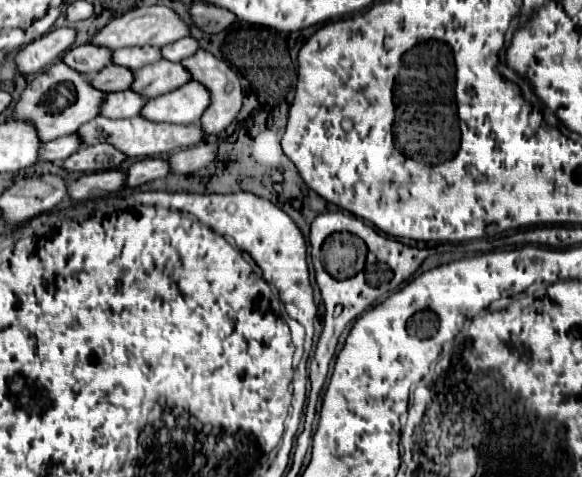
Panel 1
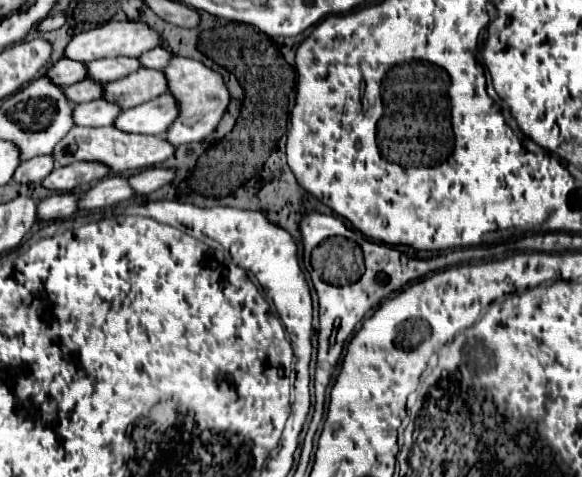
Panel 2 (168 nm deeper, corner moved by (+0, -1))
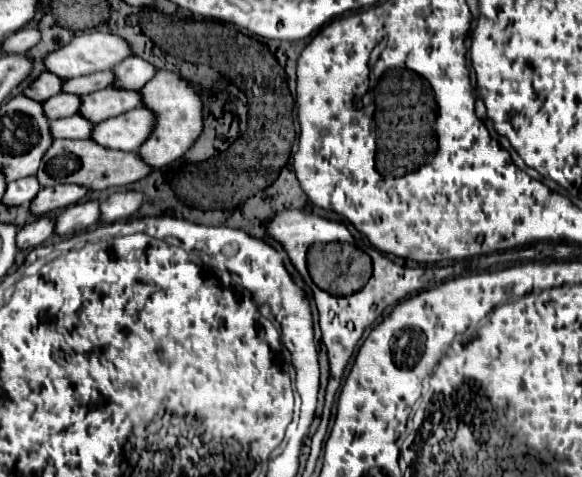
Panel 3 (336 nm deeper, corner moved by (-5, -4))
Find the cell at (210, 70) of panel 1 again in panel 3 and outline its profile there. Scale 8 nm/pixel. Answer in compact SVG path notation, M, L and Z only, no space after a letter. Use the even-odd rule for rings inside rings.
M162 70L142 88L142 96L144 96L144 106L156 112L156 126L152 136L142 144L138 152L152 168L162 168L170 162L180 160L192 148L192 144L200 138L204 128L202 126L202 110L204 110L202 94L196 90L196 84L188 82L180 74Z

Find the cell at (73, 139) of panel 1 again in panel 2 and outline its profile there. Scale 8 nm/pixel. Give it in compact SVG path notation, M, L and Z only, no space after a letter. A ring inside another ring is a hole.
M41 155L37 159L29 159L21 163L13 175L13 181L21 185L41 183L51 171L53 171L53 159L49 159L49 155Z

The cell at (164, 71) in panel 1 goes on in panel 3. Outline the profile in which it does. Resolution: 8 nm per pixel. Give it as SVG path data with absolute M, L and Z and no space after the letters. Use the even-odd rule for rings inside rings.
M110 86L82 96L80 114L92 122L102 122L138 106L142 106L142 94L138 94L138 90L118 90Z

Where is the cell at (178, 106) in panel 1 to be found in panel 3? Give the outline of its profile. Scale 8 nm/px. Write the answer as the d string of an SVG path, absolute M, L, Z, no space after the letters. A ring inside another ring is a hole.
M140 106L128 110L126 114L108 118L106 122L98 122L94 126L92 140L114 150L138 150L138 146L142 146L142 142L150 136L150 130L154 128L152 114L152 110Z

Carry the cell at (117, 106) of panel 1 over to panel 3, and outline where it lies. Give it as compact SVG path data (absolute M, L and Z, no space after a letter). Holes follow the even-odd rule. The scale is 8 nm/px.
M78 112L70 118L60 118L50 124L54 138L90 138L90 130L94 130L94 122L86 122Z

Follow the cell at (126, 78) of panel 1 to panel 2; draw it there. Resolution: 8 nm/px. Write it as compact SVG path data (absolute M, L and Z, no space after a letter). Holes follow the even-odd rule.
M83 79L79 83L73 83L73 85L65 87L63 93L75 105L95 101L95 99L101 99L101 83L93 83L91 79Z

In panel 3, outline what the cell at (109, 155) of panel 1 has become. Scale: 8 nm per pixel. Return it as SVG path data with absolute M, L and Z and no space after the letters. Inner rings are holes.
M62 184L62 186L42 188L38 192L38 196L32 200L30 210L36 216L42 216L42 214L48 214L48 212L52 212L56 208L66 208L70 204L76 204L86 194L88 194L86 186L78 186L78 184Z

